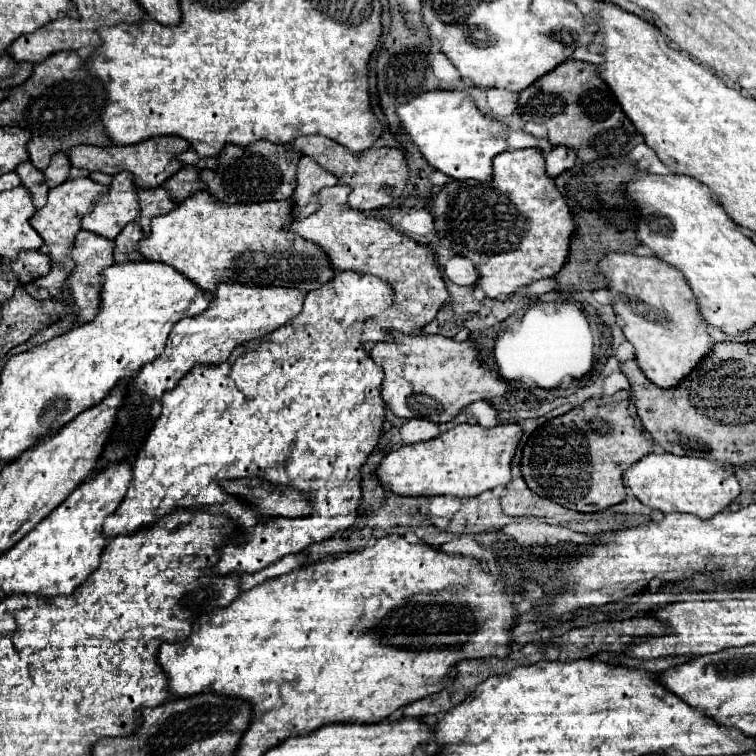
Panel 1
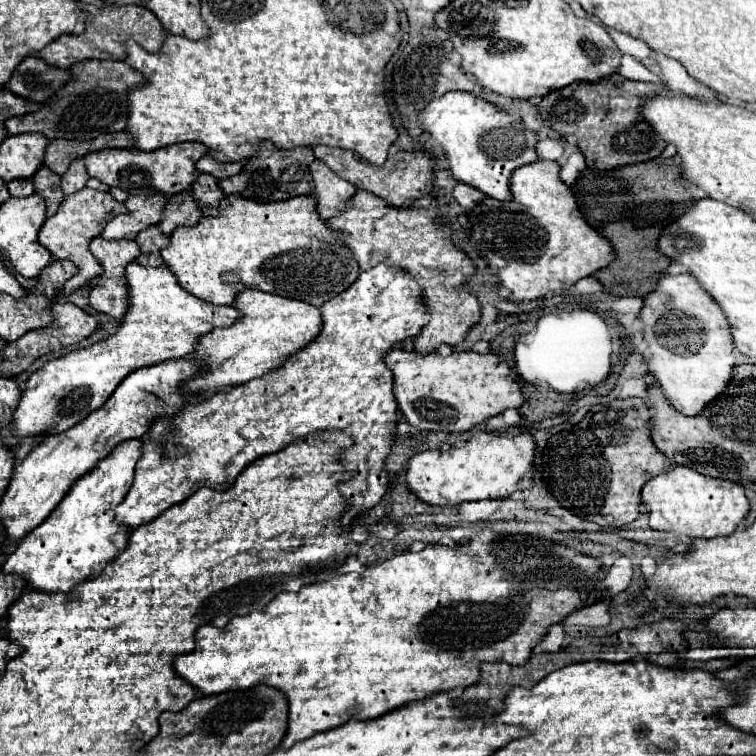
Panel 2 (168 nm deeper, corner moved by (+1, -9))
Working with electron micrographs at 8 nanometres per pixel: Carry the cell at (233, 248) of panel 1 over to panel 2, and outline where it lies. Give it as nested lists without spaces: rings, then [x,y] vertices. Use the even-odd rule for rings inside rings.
[[[313,195],[275,203],[225,197],[219,217],[205,217],[195,227],[179,227],[161,255],[181,287],[213,305],[233,305],[243,289],[259,289],[321,307],[359,277],[359,265],[349,249],[337,241],[325,219],[317,217]]]

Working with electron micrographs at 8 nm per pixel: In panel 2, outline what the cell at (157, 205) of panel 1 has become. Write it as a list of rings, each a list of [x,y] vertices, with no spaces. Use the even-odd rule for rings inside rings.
[[[179,193],[173,195],[163,211],[163,221],[159,223],[159,229],[165,235],[171,235],[177,227],[193,227],[197,225],[205,215],[201,213],[199,205],[195,203],[191,193]]]

